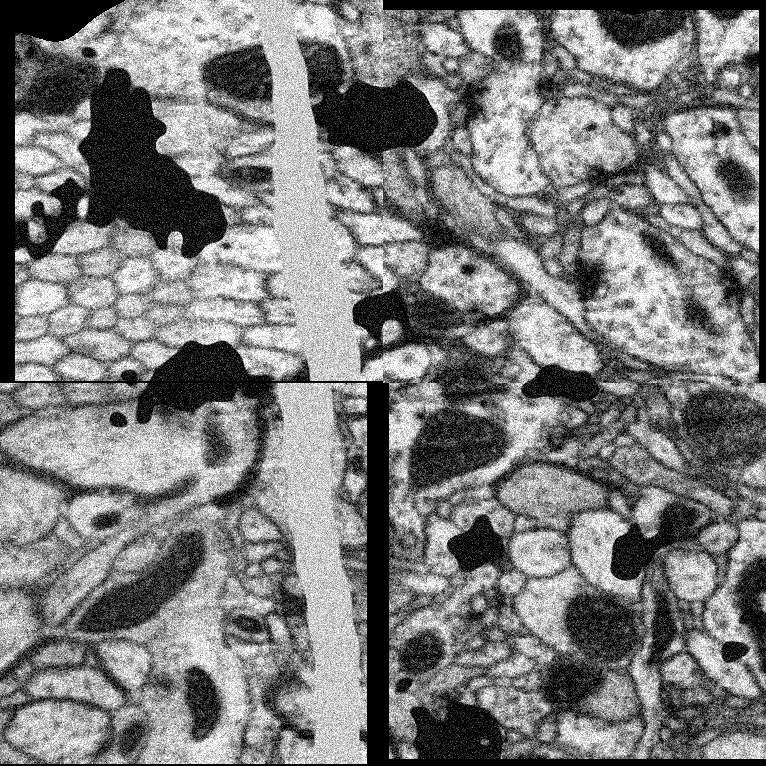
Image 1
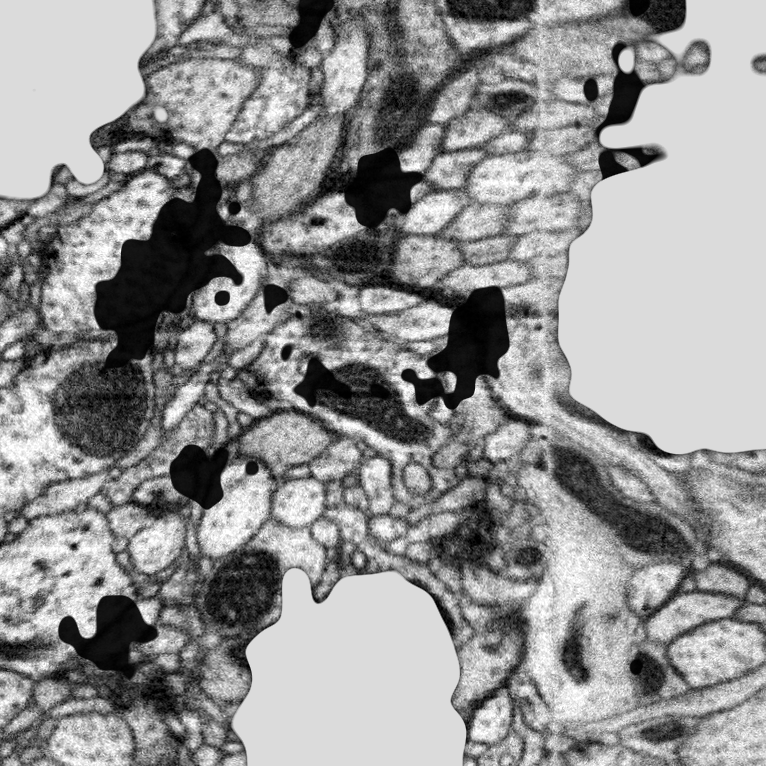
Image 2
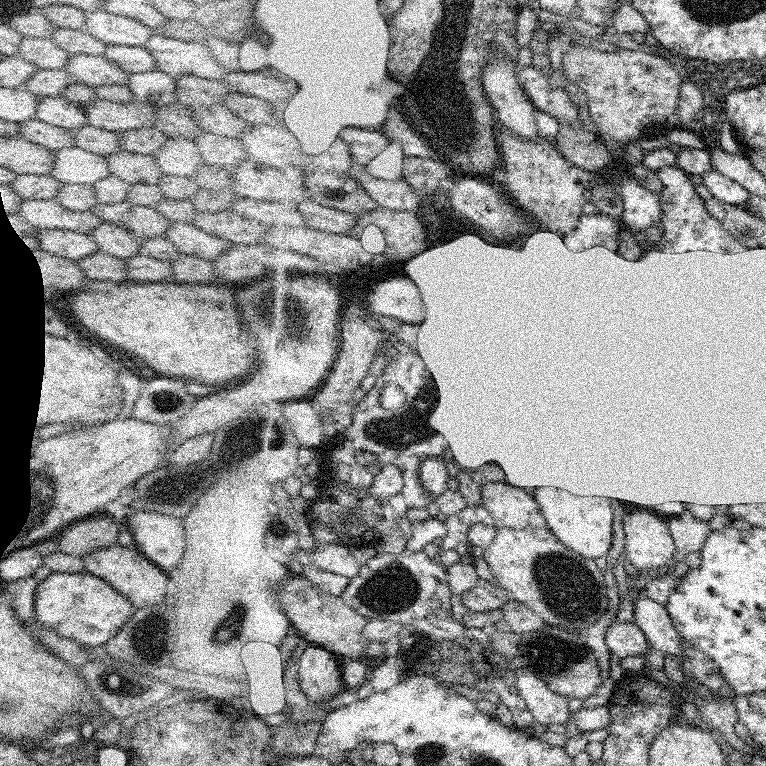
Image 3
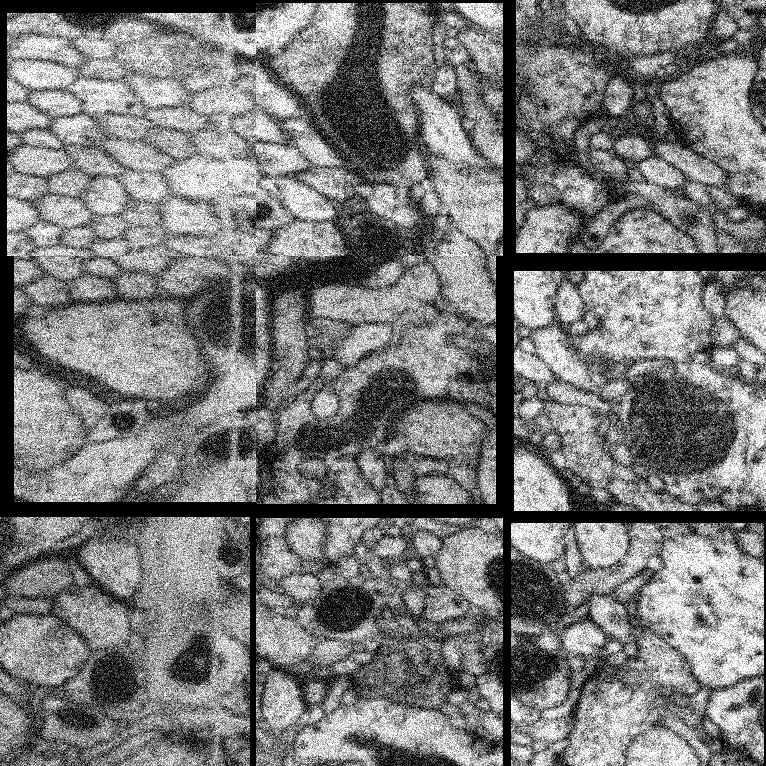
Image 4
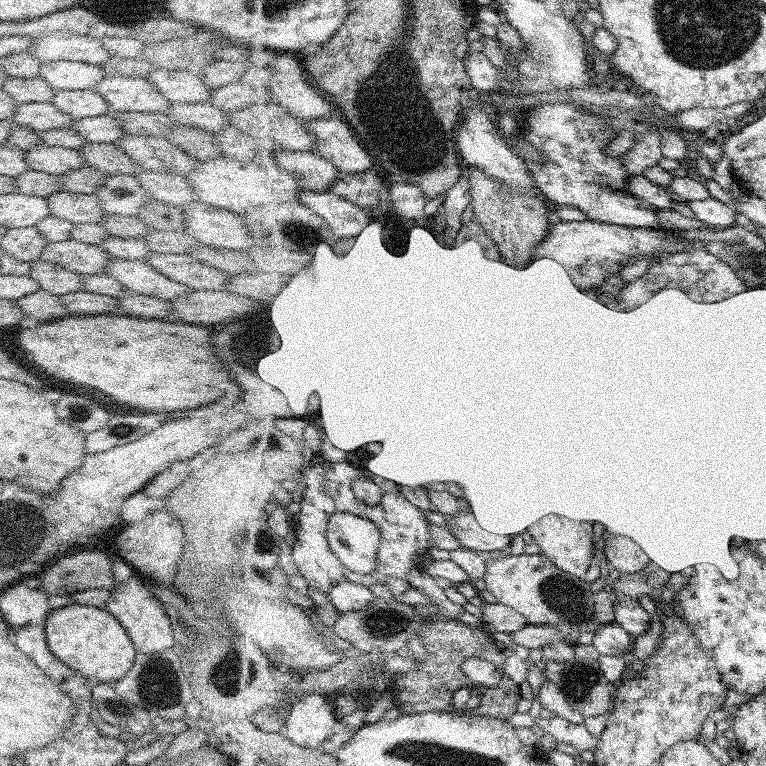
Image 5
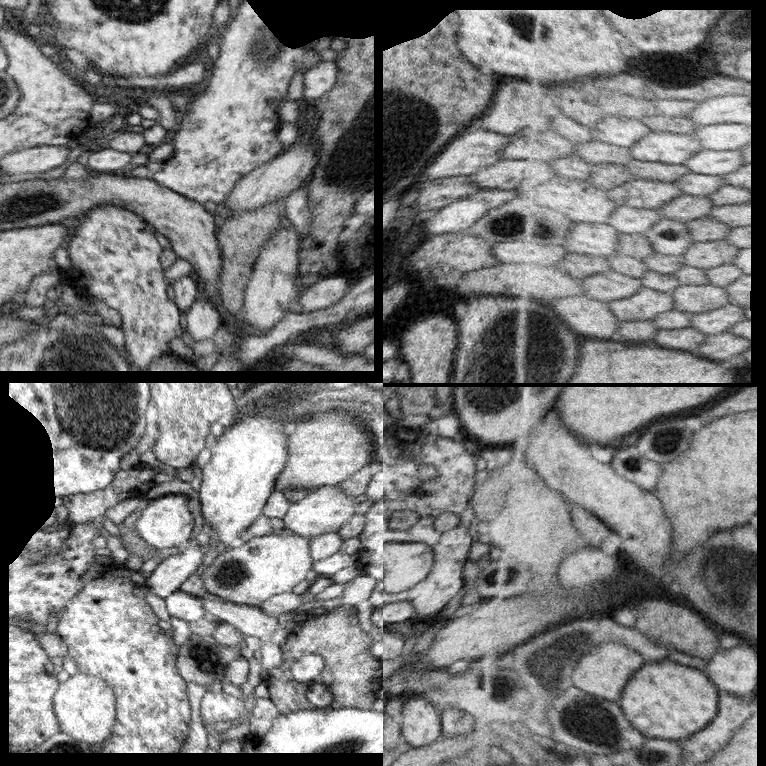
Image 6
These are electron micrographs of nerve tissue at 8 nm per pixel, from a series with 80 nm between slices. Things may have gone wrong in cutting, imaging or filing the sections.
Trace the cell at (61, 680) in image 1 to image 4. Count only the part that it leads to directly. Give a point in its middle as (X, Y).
(103, 622)

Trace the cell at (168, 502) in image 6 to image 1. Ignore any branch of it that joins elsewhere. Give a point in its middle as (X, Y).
(694, 576)

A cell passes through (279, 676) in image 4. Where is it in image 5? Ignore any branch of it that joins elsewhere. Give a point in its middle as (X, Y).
(308, 725)

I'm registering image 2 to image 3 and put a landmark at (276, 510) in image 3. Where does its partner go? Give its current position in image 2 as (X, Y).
(536, 534)

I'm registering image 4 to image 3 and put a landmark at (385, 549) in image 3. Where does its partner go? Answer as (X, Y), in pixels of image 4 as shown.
(339, 568)

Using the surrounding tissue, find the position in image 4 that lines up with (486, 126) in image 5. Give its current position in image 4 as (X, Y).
(451, 127)

